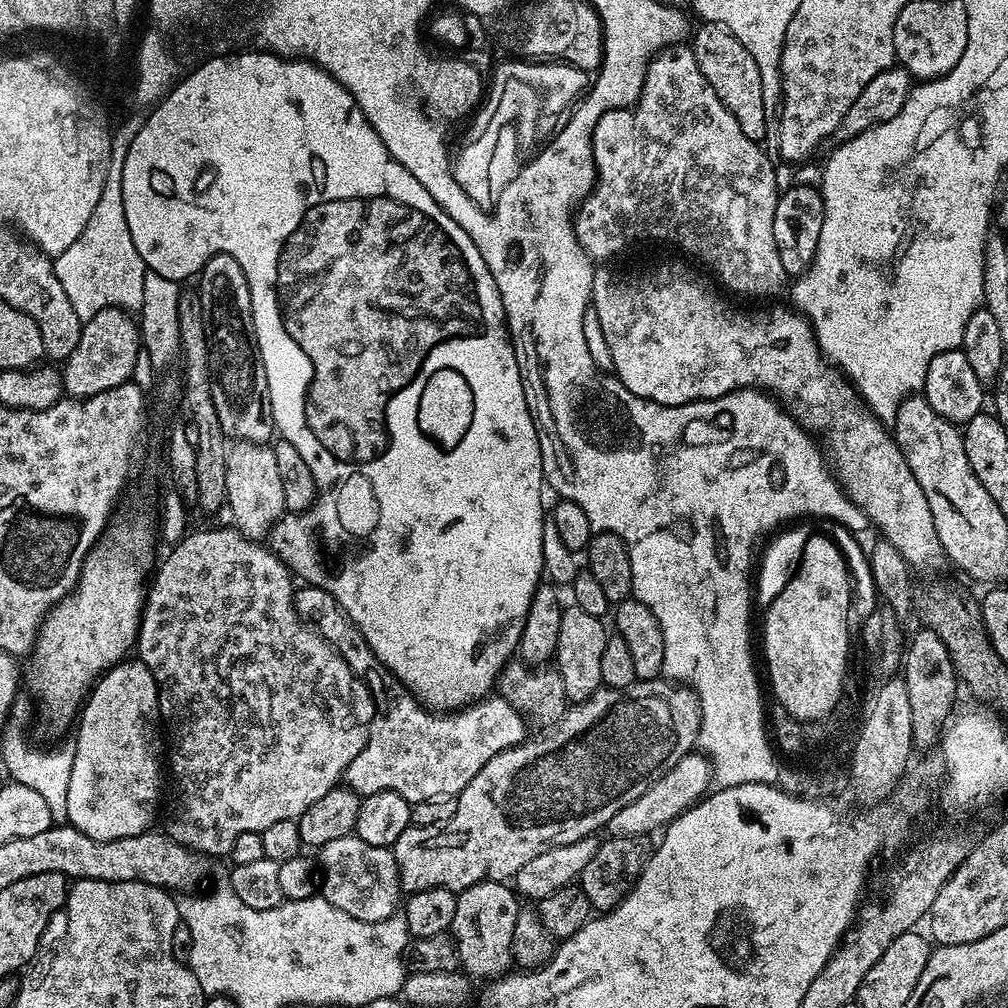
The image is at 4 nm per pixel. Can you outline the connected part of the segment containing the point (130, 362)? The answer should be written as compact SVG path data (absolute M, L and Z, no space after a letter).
M107 308L83 321L78 346L62 364L64 391L69 397L84 400L102 394L133 379L136 359L142 356L140 329L137 321L122 308Z

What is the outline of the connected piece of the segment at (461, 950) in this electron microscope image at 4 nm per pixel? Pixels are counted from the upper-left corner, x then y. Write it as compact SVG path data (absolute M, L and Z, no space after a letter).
M479 880L457 895L450 935L456 943L459 967L469 977L477 976L480 982L491 982L513 967L514 922L518 922L521 907L517 893L499 880Z

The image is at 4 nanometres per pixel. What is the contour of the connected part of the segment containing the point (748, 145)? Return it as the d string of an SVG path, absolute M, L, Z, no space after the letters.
M687 43L669 44L657 52L648 62L644 75L644 89L634 107L610 108L598 118L592 131L592 157L596 163L596 182L592 191L587 193L578 204L574 213L576 241L589 257L596 262L608 262L611 256L619 254L623 248L631 246L635 240L657 240L660 244L673 244L680 252L701 260L726 287L740 296L776 296L784 288L786 277L782 270L782 261L778 259L778 250L774 246L774 206L778 195L776 188L776 168L772 160L760 149L757 141L746 138L730 110L714 92L714 86L706 82L706 74L698 66L698 58Z

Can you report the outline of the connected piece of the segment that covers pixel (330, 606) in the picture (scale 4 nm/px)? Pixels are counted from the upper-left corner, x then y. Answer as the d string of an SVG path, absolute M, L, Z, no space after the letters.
M311 586L297 587L295 594L298 614L315 626L322 634L322 638L326 638L326 642L330 642L330 646L334 646L334 650L342 654L352 673L359 676L370 691L378 694L378 711L368 728L366 746L362 746L362 754L358 754L354 762L350 762L346 773L347 787L357 792L361 798L379 792L393 792L402 794L402 798L406 798L408 803L413 805L426 802L426 798L457 797L472 781L474 774L478 774L482 766L486 766L486 762L494 758L494 754L513 748L525 740L525 717L521 716L518 710L514 710L514 706L510 706L510 702L506 702L499 694L489 695L483 700L477 700L475 704L469 704L468 707L454 712L441 714L425 708L395 674L386 670L386 666L377 658L374 650L370 650L370 642L362 638L362 630L358 630L356 623L342 610L342 606L338 606L338 602L331 594Z

